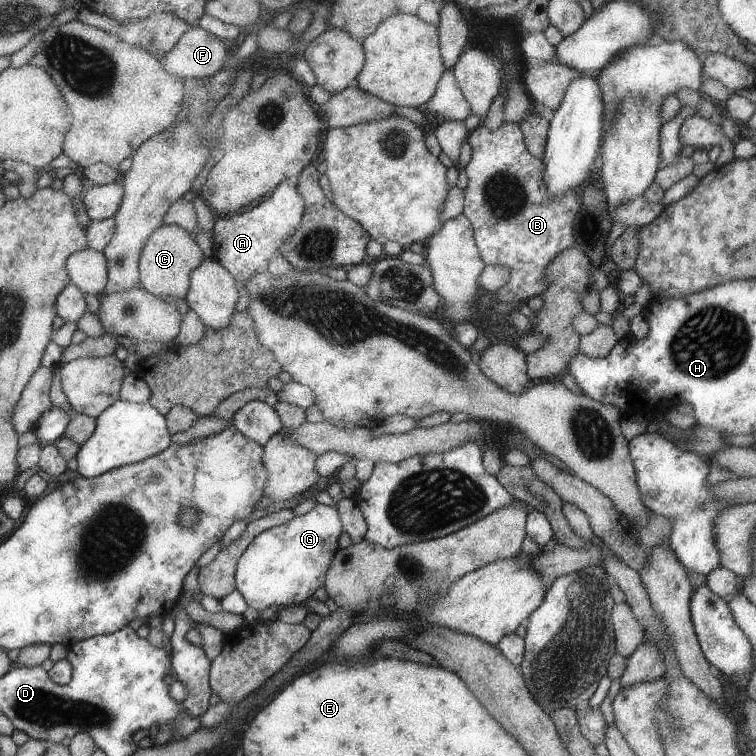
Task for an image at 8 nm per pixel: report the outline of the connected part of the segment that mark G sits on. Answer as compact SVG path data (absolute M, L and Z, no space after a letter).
M316 504L310 512L294 516L284 524L276 525L261 532L244 550L236 564L234 573L236 588L247 599L248 605L258 611L271 607L279 609L290 605L302 605L313 598L314 592L324 584L324 574L332 564L332 558L339 549L338 539L344 532L337 505Z

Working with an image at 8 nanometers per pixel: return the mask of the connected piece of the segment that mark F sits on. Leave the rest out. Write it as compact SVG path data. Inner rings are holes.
M199 26L188 28L176 46L164 54L162 62L167 66L168 72L174 72L176 76L184 79L190 78L211 79L214 75L222 71L228 64L229 57L227 49L222 38L210 33Z

